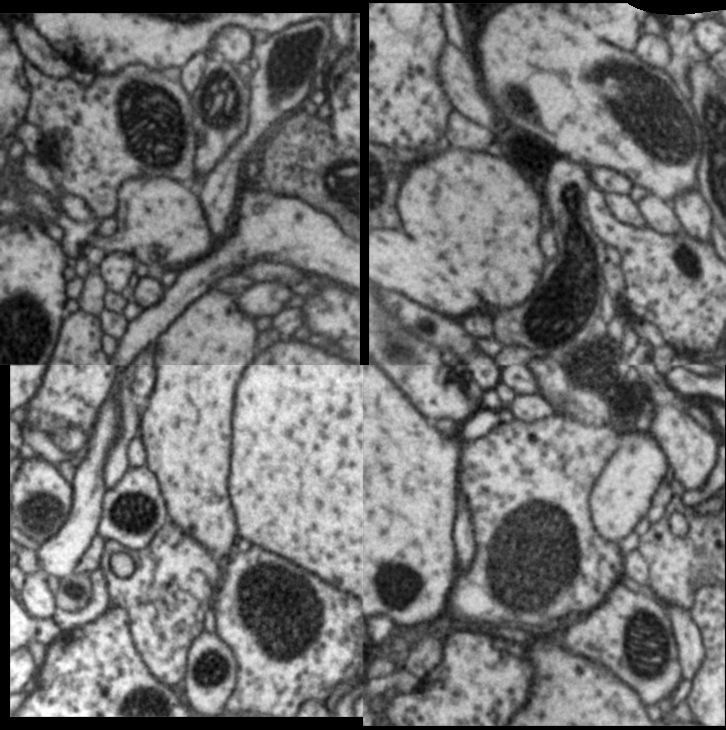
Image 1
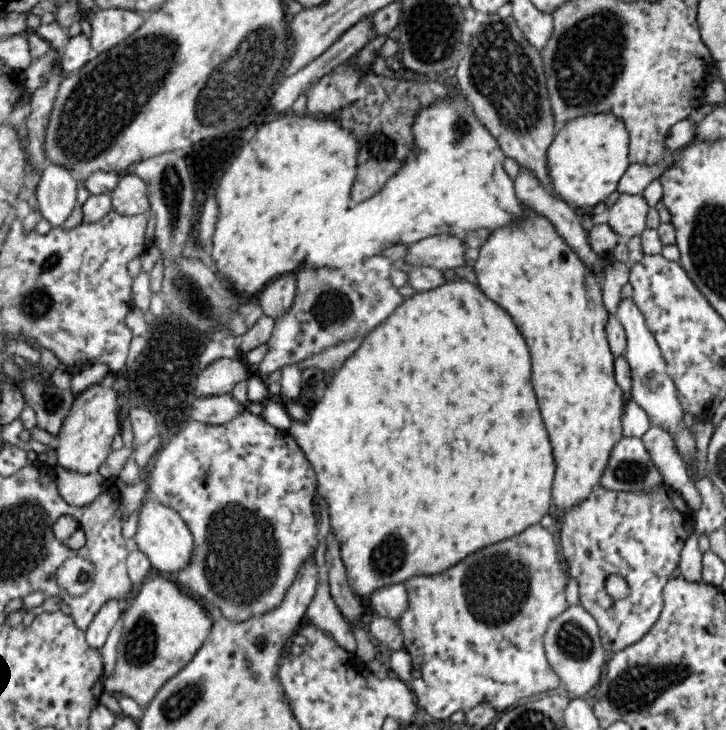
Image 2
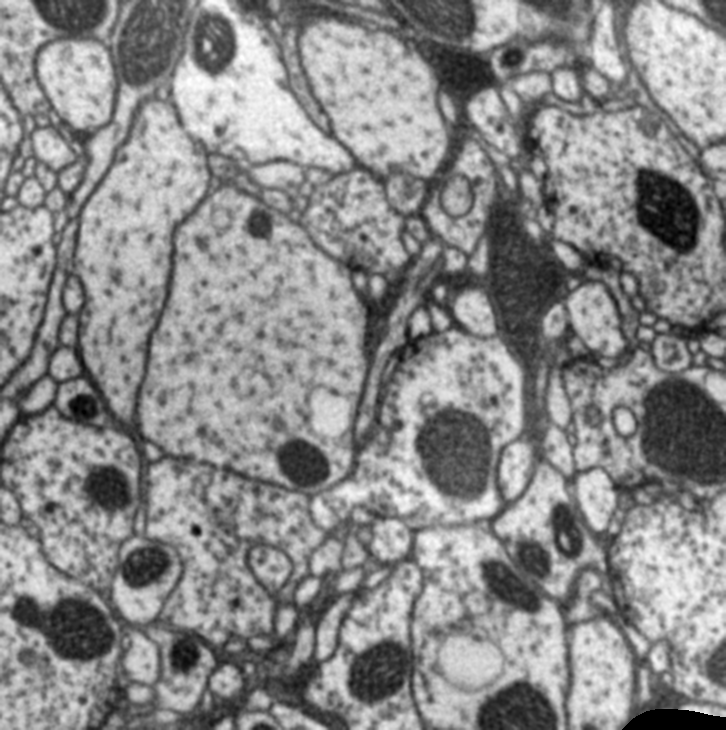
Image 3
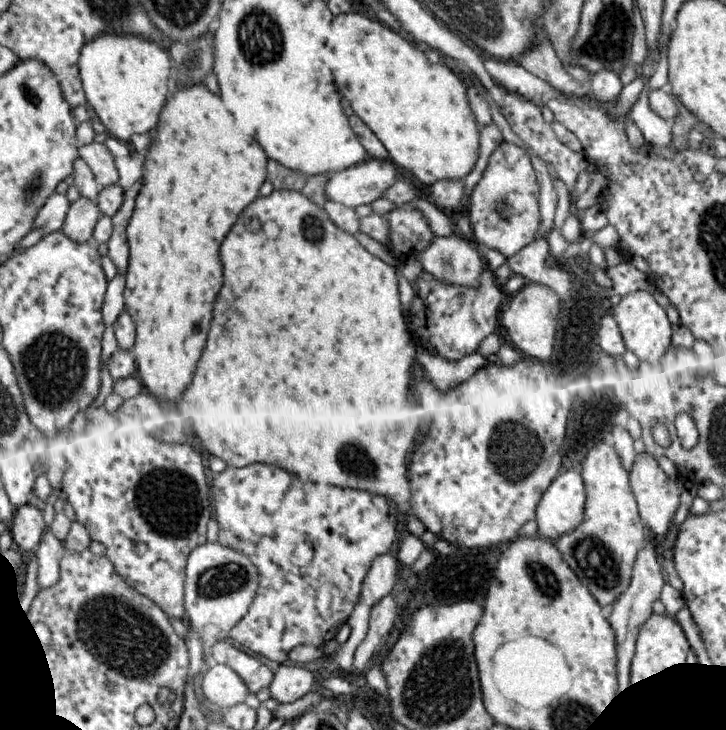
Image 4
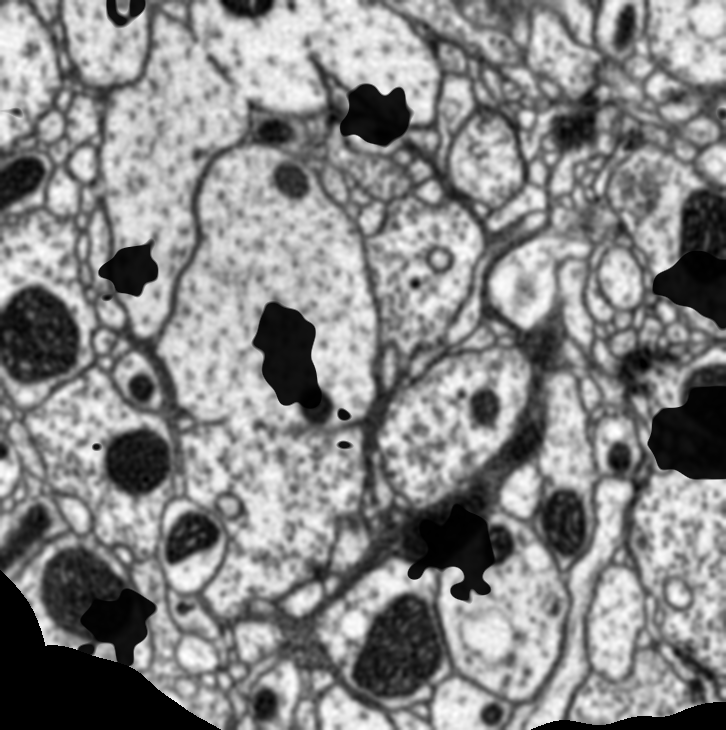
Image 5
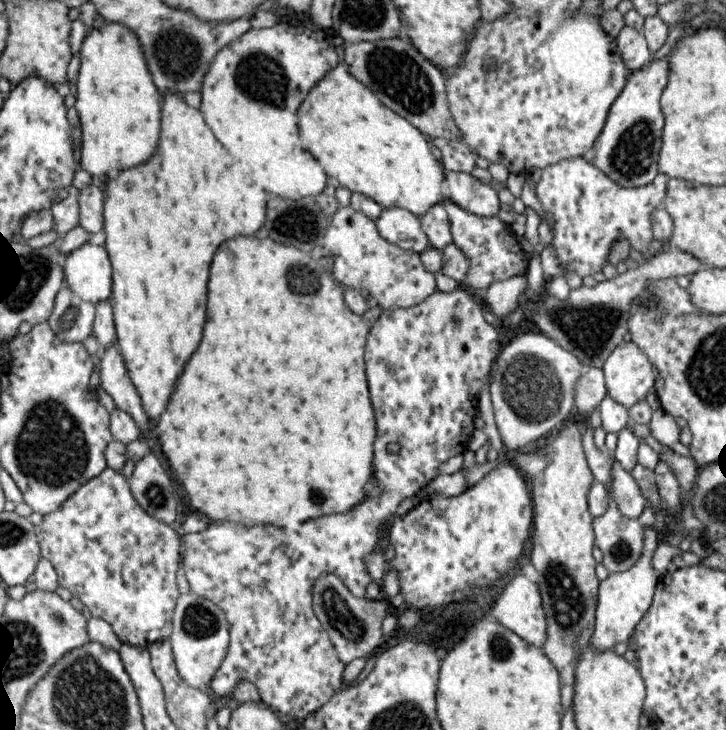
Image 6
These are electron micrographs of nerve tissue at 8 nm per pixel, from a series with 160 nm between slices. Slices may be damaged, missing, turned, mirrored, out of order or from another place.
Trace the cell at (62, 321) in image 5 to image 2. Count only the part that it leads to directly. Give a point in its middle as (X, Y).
(706, 360)

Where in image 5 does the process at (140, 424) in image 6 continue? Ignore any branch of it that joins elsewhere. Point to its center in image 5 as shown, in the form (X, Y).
(99, 232)

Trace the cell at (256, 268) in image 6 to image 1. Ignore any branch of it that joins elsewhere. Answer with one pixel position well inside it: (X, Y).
(338, 462)

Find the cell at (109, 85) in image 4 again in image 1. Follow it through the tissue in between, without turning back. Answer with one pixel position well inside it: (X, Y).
(158, 222)

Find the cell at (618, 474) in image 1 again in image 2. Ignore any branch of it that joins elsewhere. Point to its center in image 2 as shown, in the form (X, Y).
(162, 535)

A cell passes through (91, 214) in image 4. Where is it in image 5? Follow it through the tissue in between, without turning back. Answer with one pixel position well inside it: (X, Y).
(62, 199)

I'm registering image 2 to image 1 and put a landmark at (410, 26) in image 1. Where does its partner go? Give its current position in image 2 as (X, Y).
(316, 9)

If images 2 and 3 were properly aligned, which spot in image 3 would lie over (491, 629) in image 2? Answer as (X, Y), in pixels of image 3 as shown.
(215, 557)

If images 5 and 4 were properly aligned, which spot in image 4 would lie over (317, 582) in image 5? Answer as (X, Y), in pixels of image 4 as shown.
(353, 618)

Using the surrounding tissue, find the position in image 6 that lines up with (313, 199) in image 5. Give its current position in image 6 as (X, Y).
(325, 303)

